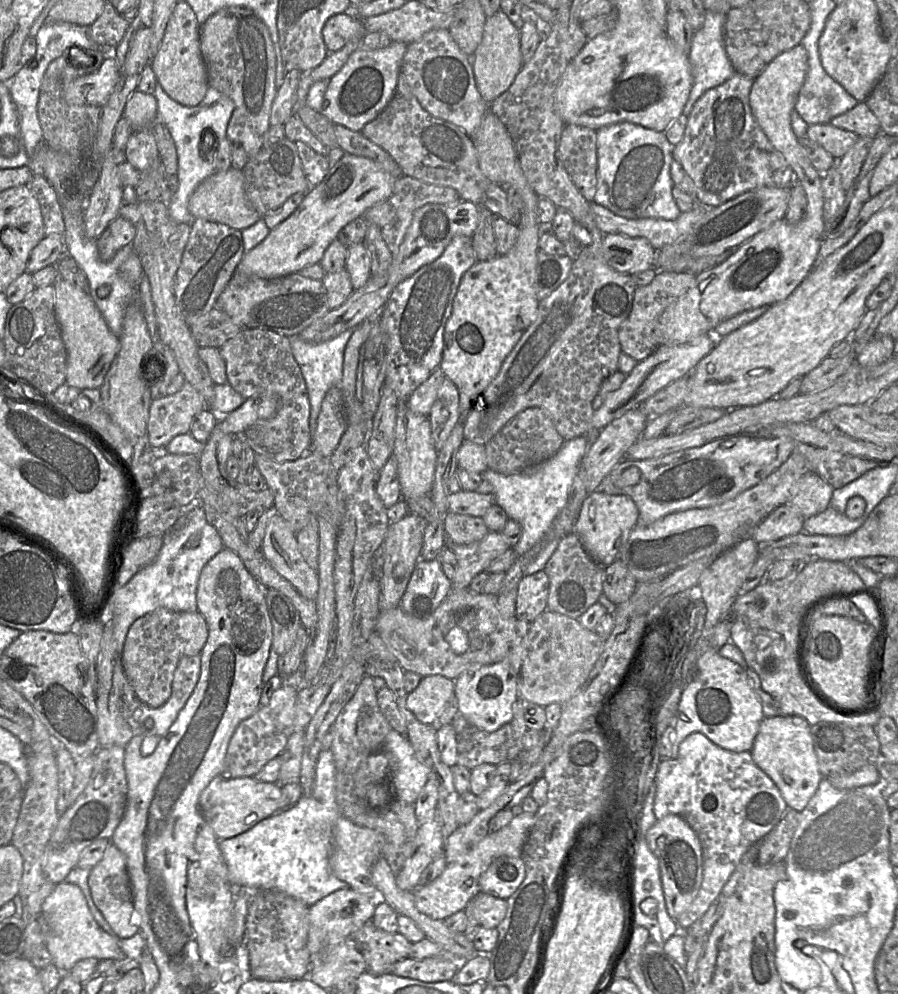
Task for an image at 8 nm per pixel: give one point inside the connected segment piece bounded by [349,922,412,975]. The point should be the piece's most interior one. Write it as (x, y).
(380, 950)

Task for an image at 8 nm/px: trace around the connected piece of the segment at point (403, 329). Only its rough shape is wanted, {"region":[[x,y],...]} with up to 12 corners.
{"region":[[472,237],[400,282],[379,312],[401,402],[439,368]]}

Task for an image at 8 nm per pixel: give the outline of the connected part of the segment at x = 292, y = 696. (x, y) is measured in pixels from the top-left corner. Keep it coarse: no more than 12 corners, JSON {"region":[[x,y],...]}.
{"region":[[282,685],[237,726],[221,775],[254,777],[294,732],[297,688]]}

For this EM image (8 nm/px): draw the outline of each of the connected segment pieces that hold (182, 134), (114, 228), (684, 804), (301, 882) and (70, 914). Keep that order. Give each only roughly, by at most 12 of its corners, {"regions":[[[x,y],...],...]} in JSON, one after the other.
{"regions":[[[159,83],[158,117],[174,140],[178,189],[166,203],[177,223],[192,224],[188,203],[215,173],[234,101],[208,86],[185,106]],[[118,216],[97,239],[102,261],[132,244],[136,225]],[[699,732],[660,759],[656,820],[680,816],[708,910],[788,806],[750,752]],[[331,749],[310,795],[219,840],[231,886],[308,907],[348,884]],[[56,884],[42,904],[45,948],[63,973],[127,958],[82,890]]]}

